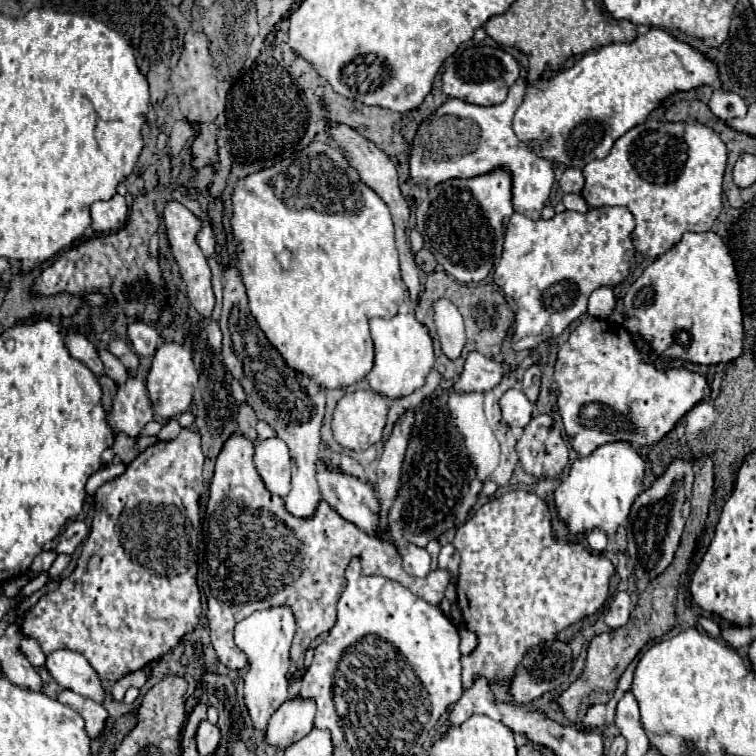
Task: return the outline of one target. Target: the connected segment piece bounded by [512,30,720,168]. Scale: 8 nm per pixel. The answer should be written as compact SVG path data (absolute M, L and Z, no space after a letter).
M648 30L630 44L608 44L598 52L584 54L572 68L562 70L550 80L528 82L524 102L514 114L512 128L516 130L516 136L524 140L540 158L554 164L564 164L568 168L584 168L596 158L606 158L612 144L628 130L642 124L666 96L676 90L690 90L702 84L714 86L716 92L720 90L716 66L704 60L704 56L700 56L688 44L674 40L666 30Z

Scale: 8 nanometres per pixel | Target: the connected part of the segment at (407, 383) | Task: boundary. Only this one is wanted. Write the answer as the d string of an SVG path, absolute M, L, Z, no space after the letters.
M396 314L394 318L372 318L370 320L374 340L374 368L364 378L370 390L386 398L404 398L424 386L424 380L434 364L432 338L426 326L422 326L414 314Z

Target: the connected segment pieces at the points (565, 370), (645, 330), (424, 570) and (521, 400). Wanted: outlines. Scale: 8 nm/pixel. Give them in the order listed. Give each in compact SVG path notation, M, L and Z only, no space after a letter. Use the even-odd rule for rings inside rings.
M586 316L560 348L554 368L554 380L560 388L560 416L564 422L564 430L570 438L572 448L580 456L588 456L598 446L610 442L628 442L634 448L658 444L686 412L690 412L698 402L710 400L710 386L702 374L692 372L684 366L654 366L644 348L638 348L634 344L630 332L622 324L600 320L594 316Z
M686 232L678 244L674 244L664 256L656 258L642 276L628 288L624 296L624 326L644 336L652 350L666 358L682 358L694 364L720 364L736 360L742 354L742 306L740 306L740 282L734 266L734 258L730 258L730 250L726 242L716 232ZM686 330L690 334L690 344L684 352L668 352L674 350L674 334Z
M408 546L404 554L404 570L410 576L426 576L430 572L430 554L420 546Z
M512 388L502 396L500 408L502 408L502 418L510 426L524 428L524 426L528 426L528 422L532 418L532 404L518 388Z

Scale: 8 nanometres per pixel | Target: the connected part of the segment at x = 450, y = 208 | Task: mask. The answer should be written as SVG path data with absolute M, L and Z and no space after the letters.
M494 168L488 174L474 178L454 178L438 184L428 192L428 198L416 208L416 230L424 236L424 248L428 248L446 274L454 276L462 284L480 284L498 264L502 256L506 222L514 214L512 208L512 176L506 168Z

